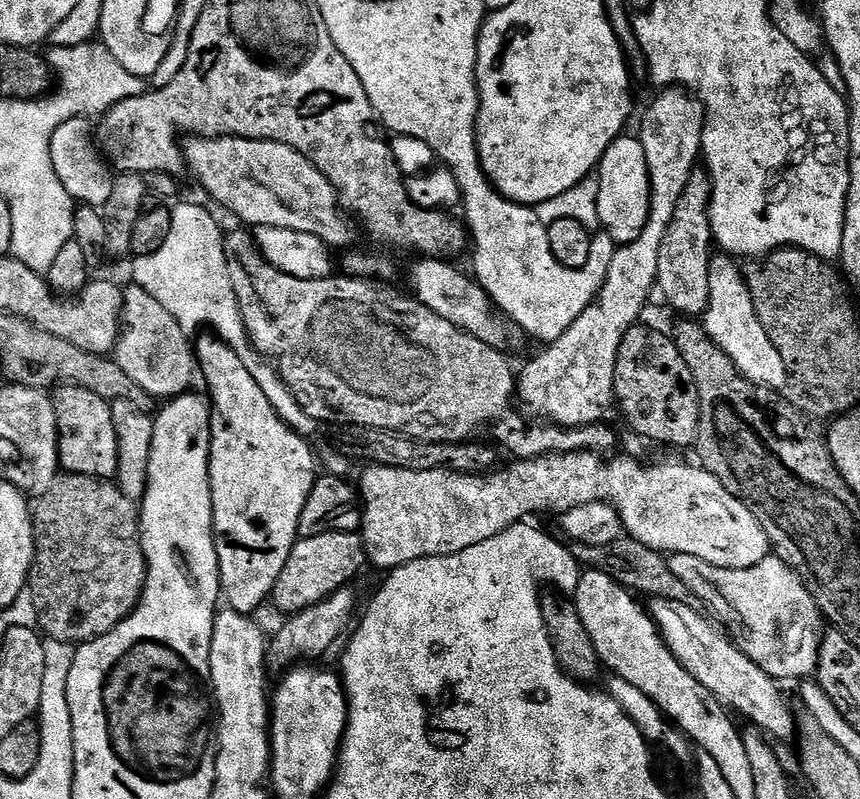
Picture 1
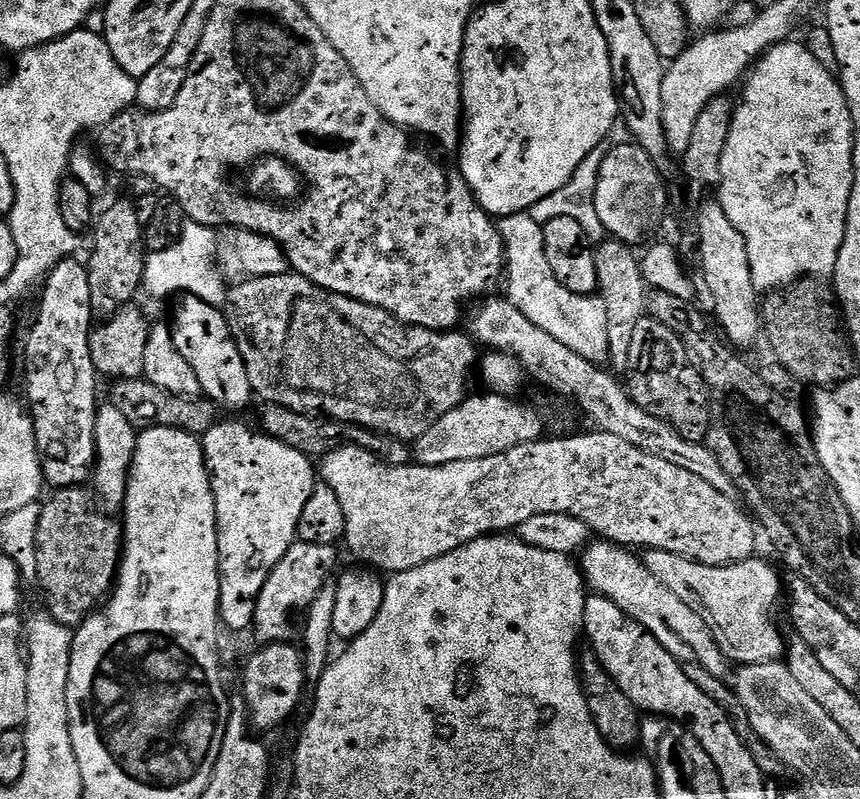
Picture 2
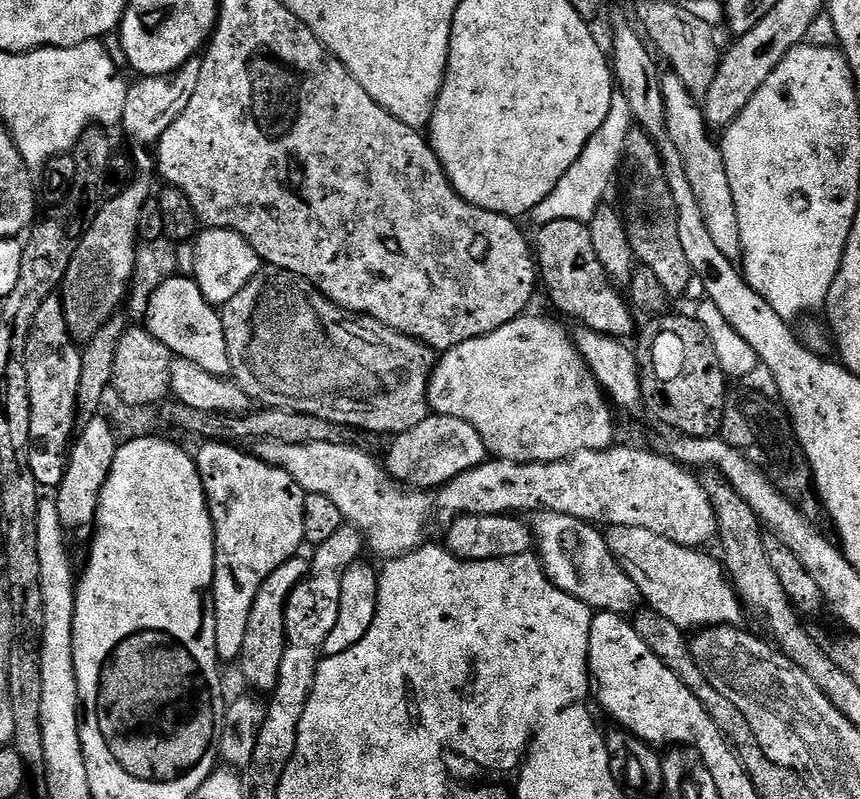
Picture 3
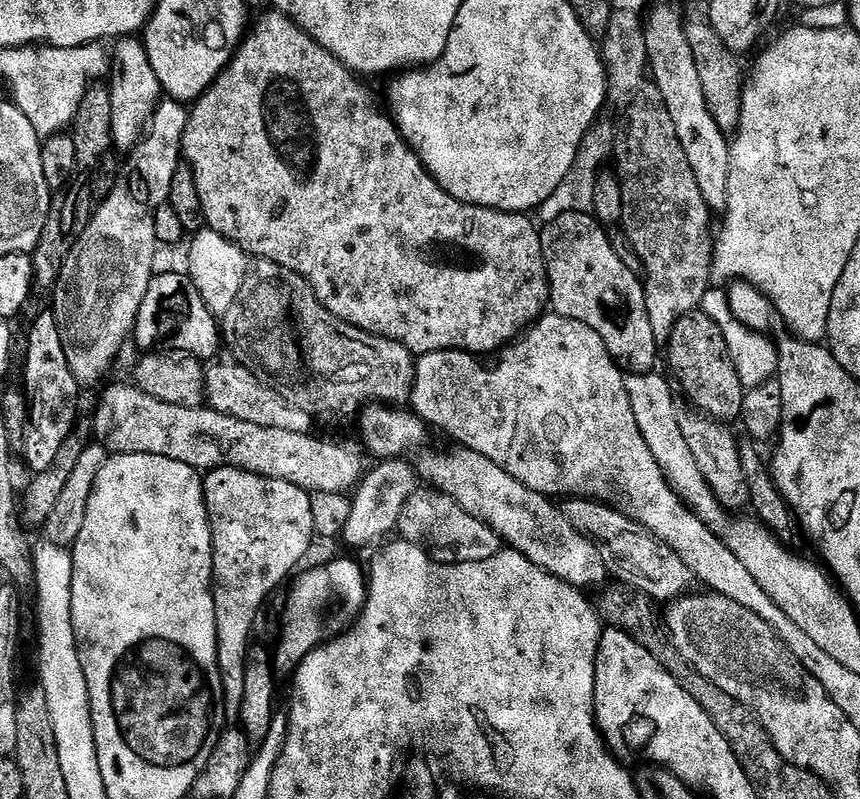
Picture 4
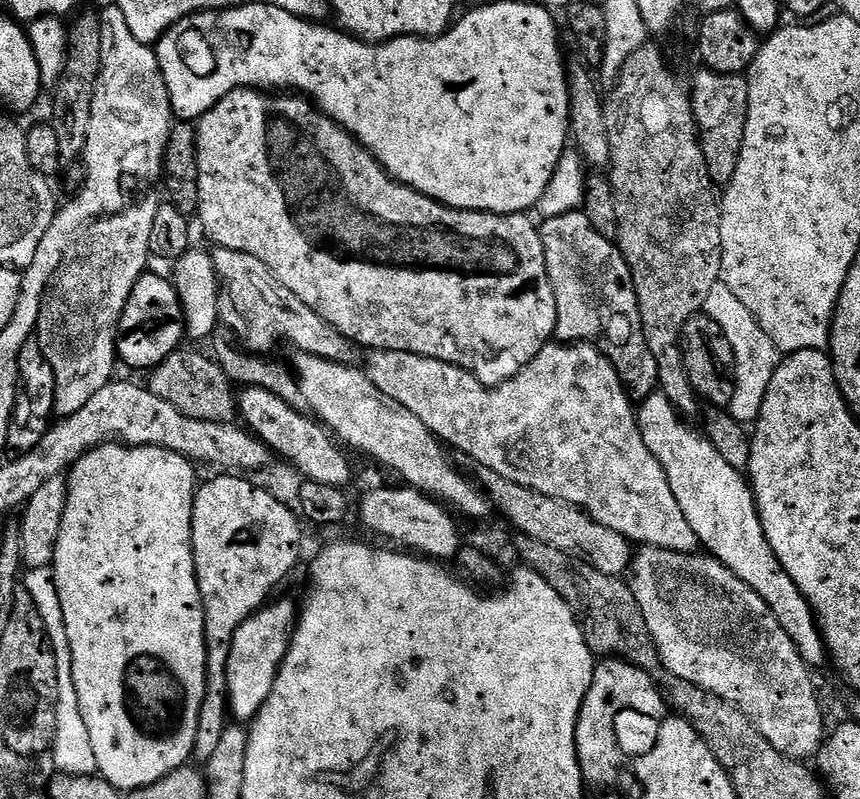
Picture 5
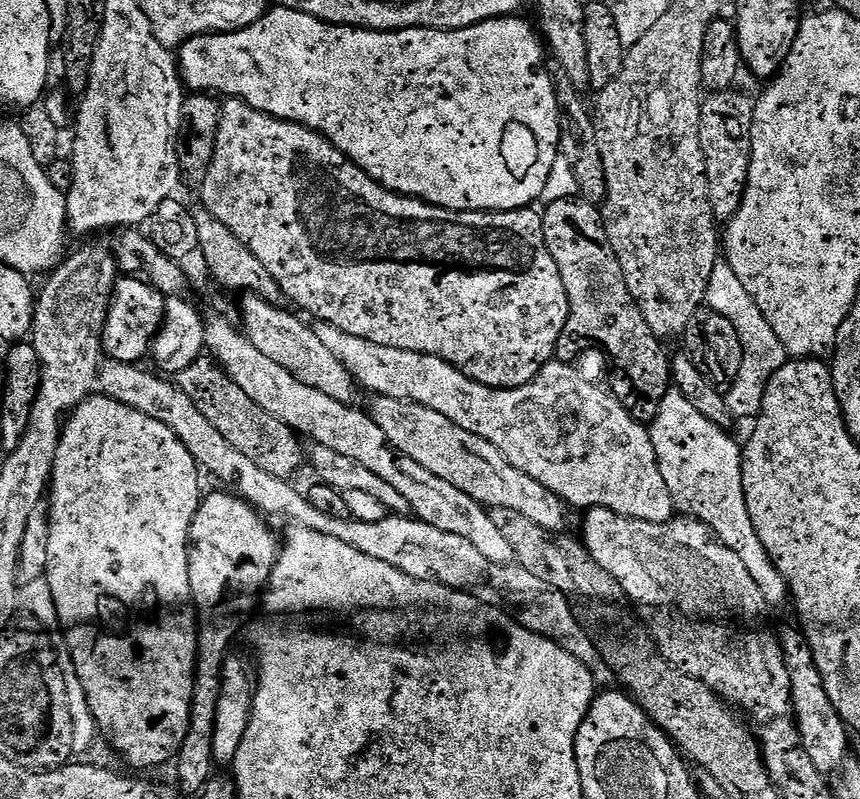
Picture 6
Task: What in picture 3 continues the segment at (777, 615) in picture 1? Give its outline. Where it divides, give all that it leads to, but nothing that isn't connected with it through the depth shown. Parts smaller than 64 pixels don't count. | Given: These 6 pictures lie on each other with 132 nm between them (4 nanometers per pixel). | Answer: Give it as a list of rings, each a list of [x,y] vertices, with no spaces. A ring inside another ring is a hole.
[[[611,526],[606,539],[610,554],[614,554],[618,566],[622,566],[630,582],[634,582],[643,603],[645,600],[651,611],[674,622],[685,634],[723,624],[745,623],[745,605],[717,557],[715,560],[707,556],[707,551],[684,548],[662,534],[654,534],[654,530],[642,530],[642,526]]]

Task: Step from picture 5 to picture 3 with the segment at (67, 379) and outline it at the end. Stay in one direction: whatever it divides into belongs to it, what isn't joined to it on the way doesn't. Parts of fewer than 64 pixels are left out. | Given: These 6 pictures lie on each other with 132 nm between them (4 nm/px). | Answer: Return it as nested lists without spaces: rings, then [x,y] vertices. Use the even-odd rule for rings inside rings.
[[[193,58],[187,60],[177,72],[170,76],[145,76],[137,79],[137,84],[133,83],[129,87],[126,94],[126,110],[122,110],[122,118],[120,124],[124,132],[136,144],[148,144],[155,146],[162,138],[162,134],[166,130],[170,130],[170,126],[174,126],[174,122],[178,118],[178,114],[182,114],[182,110],[186,110],[186,106],[190,102],[190,98],[194,98],[194,90],[198,86],[198,78],[202,74],[202,59]],[[133,179],[120,196],[112,201],[104,201],[82,242],[74,250],[74,258],[70,258],[64,282],[58,289],[66,326],[73,340],[92,340],[94,334],[102,330],[104,323],[117,315],[116,311],[119,310],[124,295],[128,290],[130,292],[135,274],[139,218],[144,204],[152,195],[152,188],[146,181]]]

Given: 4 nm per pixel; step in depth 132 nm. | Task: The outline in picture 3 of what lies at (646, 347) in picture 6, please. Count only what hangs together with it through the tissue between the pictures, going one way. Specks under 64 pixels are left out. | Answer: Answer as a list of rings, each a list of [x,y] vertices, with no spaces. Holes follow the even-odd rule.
[[[580,218],[559,220],[539,225],[537,232],[540,233],[537,234],[536,240],[534,236],[534,255],[538,265],[538,276],[542,281],[543,291],[544,288],[548,291],[553,306],[570,319],[577,320],[580,326],[587,331],[600,332],[603,336],[628,338],[632,332],[633,309],[630,307],[625,293],[612,282],[611,278],[607,276],[606,270],[602,268],[602,263],[594,252],[587,223]]]

